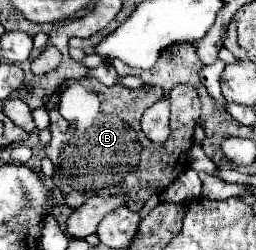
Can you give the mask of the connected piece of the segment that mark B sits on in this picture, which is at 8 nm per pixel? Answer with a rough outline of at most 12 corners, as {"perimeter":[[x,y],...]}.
{"perimeter":[[68,79],[46,155],[64,203],[132,191],[132,209],[186,167],[200,97],[170,91],[170,137],[140,119],[146,87]]}

